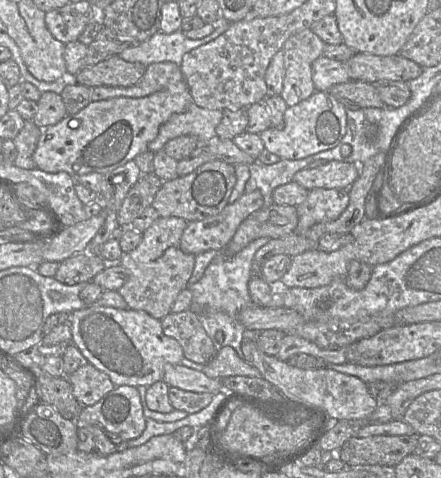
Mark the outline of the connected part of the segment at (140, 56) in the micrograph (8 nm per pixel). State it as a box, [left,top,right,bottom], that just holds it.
[118,18,234,66]

